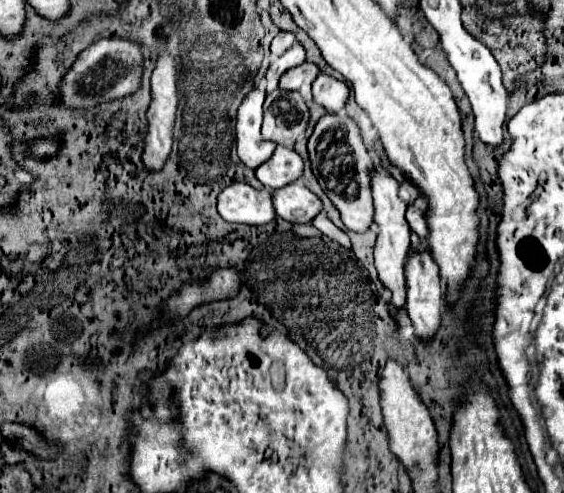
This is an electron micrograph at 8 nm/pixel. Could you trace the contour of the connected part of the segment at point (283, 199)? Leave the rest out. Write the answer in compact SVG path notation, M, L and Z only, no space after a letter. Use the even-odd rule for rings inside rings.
M294 182L276 190L274 208L276 214L286 222L298 224L312 222L312 218L316 218L324 210L322 200L314 192L310 192L302 182Z

